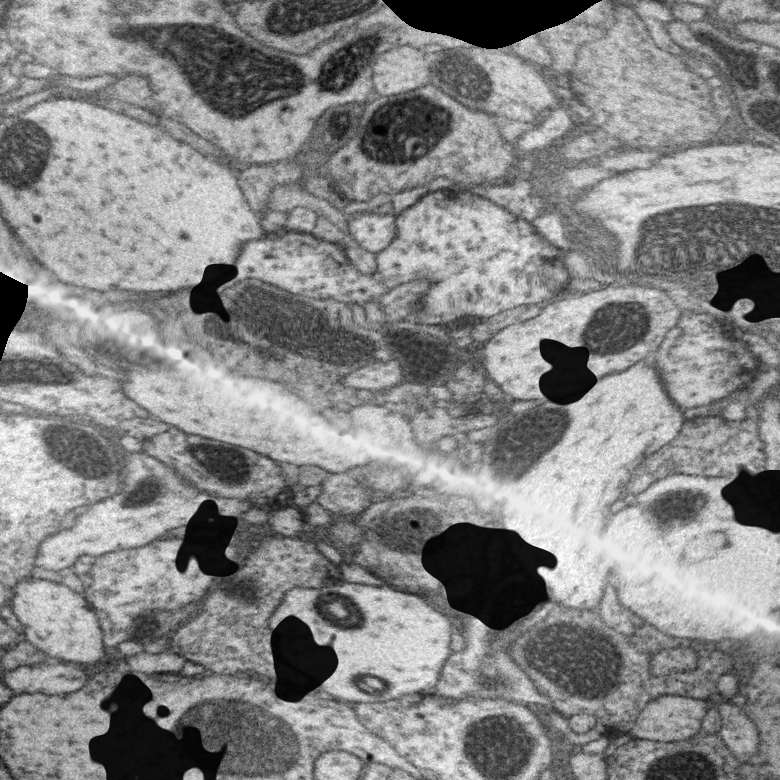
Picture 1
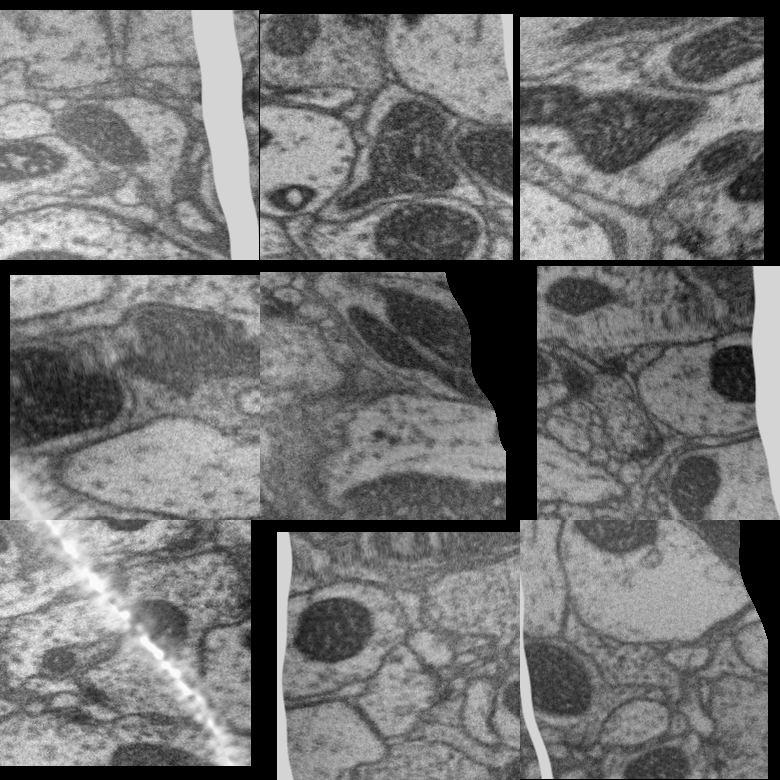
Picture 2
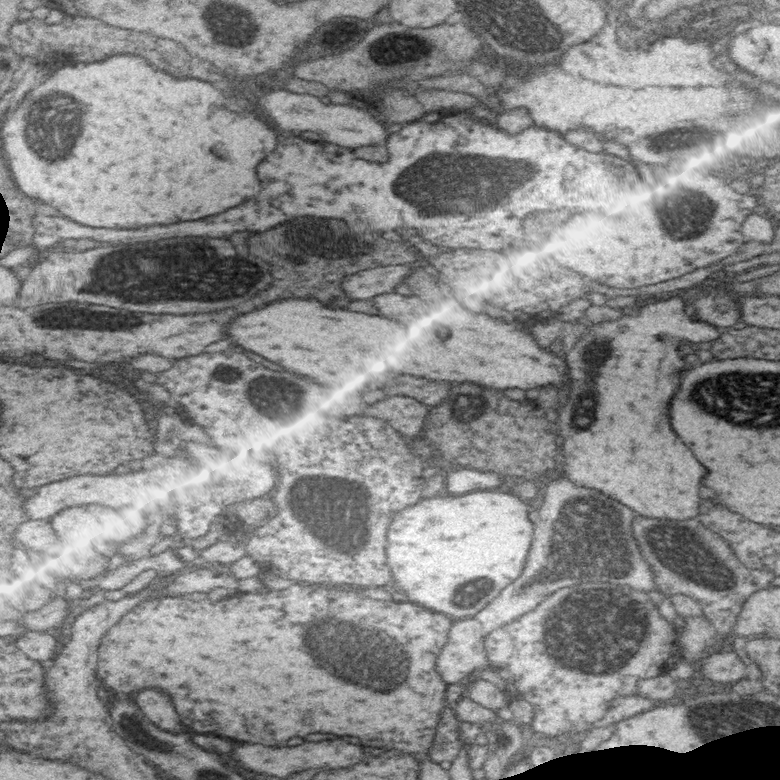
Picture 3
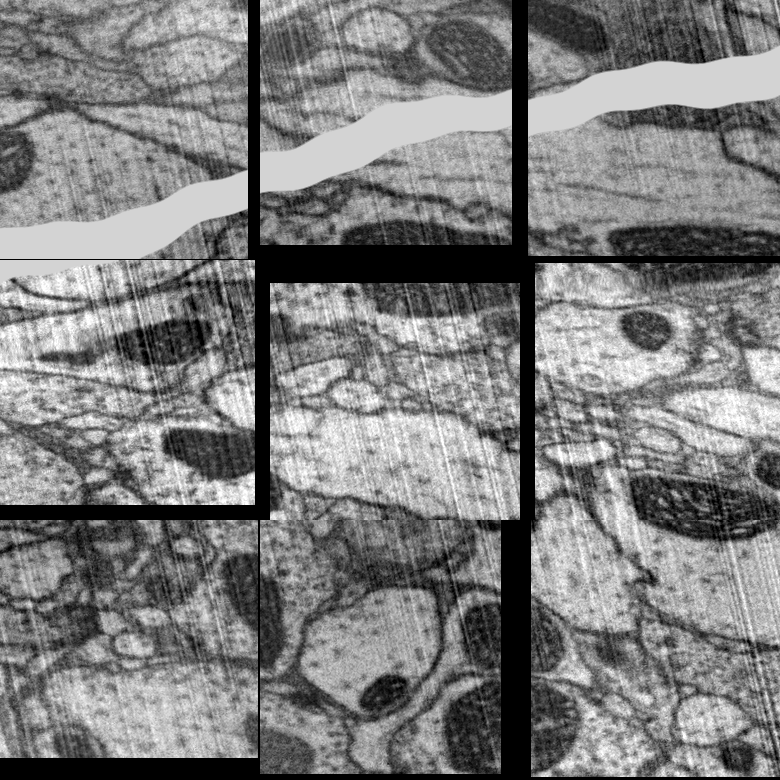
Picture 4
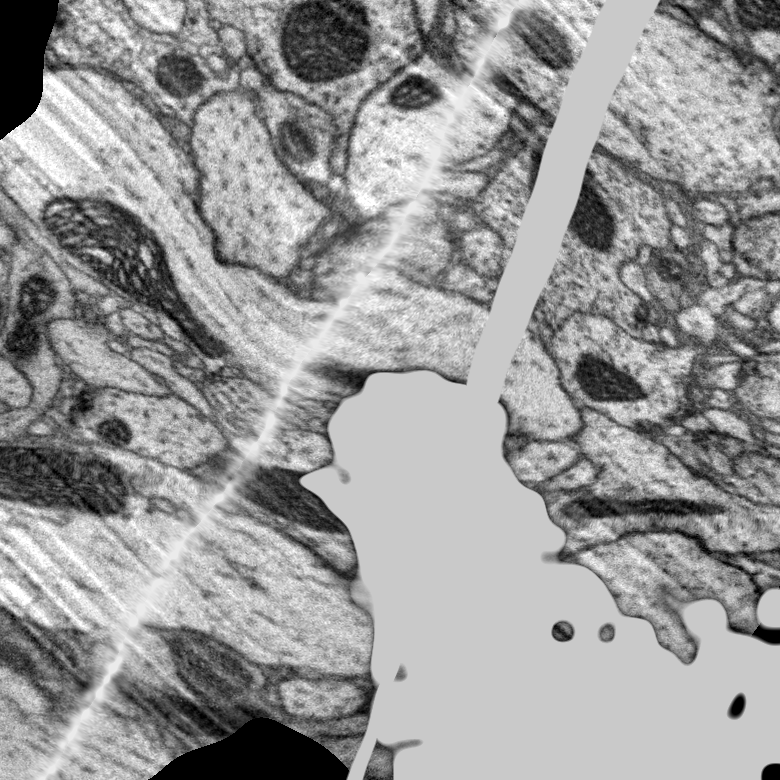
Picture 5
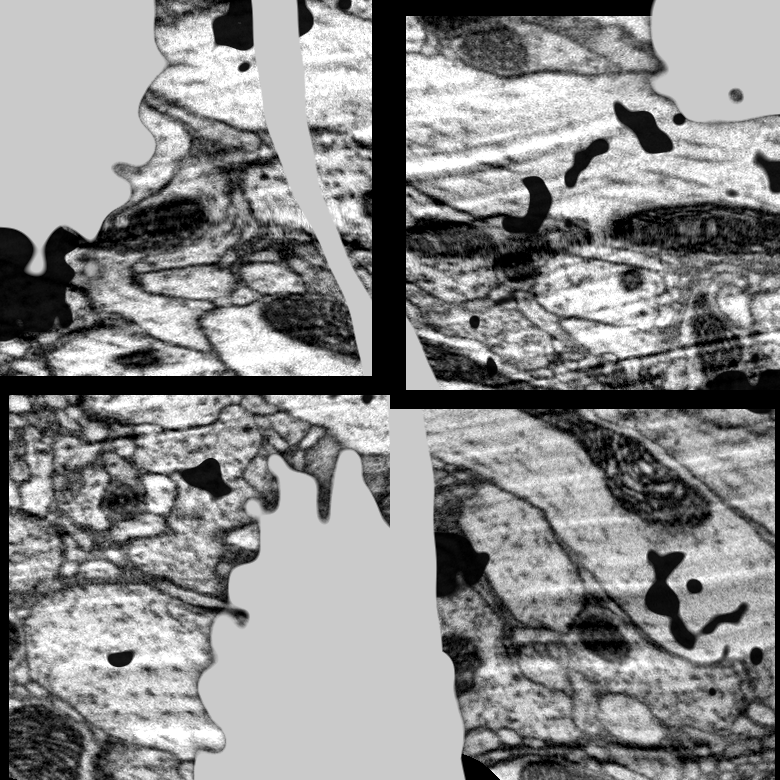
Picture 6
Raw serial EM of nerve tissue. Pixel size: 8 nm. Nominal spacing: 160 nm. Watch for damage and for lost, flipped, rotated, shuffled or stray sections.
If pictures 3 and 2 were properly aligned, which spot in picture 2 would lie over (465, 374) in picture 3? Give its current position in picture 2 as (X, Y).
(597, 506)

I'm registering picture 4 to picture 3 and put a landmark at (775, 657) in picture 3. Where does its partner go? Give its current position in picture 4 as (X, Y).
(700, 761)

